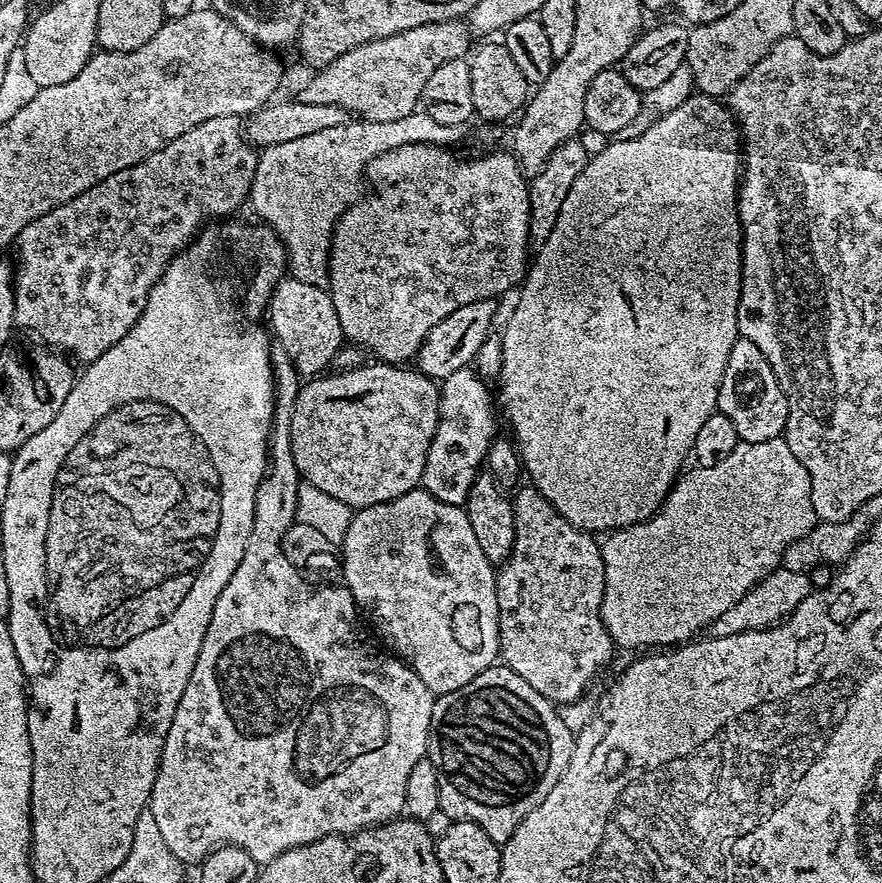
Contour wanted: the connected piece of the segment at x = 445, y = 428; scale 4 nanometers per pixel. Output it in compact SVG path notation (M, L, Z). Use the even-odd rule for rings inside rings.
M467 367L458 370L458 374L450 374L450 378L439 385L440 417L426 454L422 487L447 504L463 505L470 486L485 467L488 448L498 432L496 416L492 413L492 396L484 384L487 383Z

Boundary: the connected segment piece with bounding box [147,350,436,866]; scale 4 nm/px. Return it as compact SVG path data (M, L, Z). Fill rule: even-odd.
M279 350L273 351L272 354L272 381L276 401L268 434L268 468L264 471L262 482L256 487L254 526L250 530L242 562L238 562L238 570L234 570L230 582L226 582L226 590L218 594L218 602L214 602L210 626L206 630L206 638L202 638L202 650L198 650L198 662L194 662L190 682L186 682L186 690L182 690L182 702L178 702L178 710L174 710L174 722L170 722L170 730L166 734L160 765L154 778L154 790L148 800L147 809L154 814L163 841L174 854L174 858L184 866L199 865L214 849L224 844L233 844L246 850L246 854L250 854L250 858L254 858L257 865L263 866L291 848L306 846L327 836L347 836L361 832L364 828L375 828L378 824L395 820L404 812L406 778L410 776L410 770L414 768L415 763L425 759L428 754L430 718L436 705L434 693L399 656L389 654L383 647L375 648L368 641L368 636L360 625L361 613L348 588L309 586L301 569L291 565L283 553L283 535L296 519L298 486L302 482L298 466L294 466L294 450L290 446L290 426L296 399L302 387L302 377L296 372L290 358Z

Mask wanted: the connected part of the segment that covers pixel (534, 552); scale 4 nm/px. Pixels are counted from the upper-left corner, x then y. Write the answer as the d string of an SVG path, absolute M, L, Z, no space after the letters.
M523 486L517 487L511 497L511 502L512 513L514 514L514 546L510 550L507 562L499 565L496 574L498 622L500 623L499 659L502 661L503 667L514 670L514 674L526 678L526 682L530 682L530 686L534 686L534 690L538 690L538 694L542 694L553 704L557 706L572 704L587 693L584 691L587 690L588 683L611 662L612 652L614 653L612 639L600 617L602 594L604 593L604 583L606 582L600 544L593 533L583 532L580 528L575 528L570 522L566 522L566 518L562 518L562 514L558 514L558 510L554 510L554 506L550 506L550 502L546 502L546 498L542 498L542 494L536 488L531 486L525 486L525 488Z

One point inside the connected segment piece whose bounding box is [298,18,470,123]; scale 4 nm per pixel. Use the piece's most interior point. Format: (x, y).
(382, 81)

